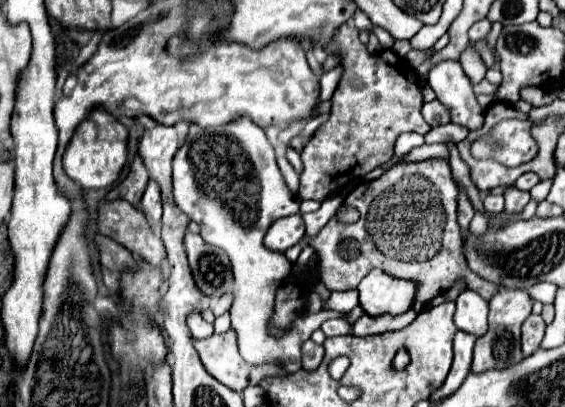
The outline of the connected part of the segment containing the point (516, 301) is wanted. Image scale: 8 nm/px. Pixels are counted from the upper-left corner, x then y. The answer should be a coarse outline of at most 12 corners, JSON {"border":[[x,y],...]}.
{"border":[[499,286],[489,330],[477,338],[471,372],[523,360],[521,324],[531,314],[525,290]]}

